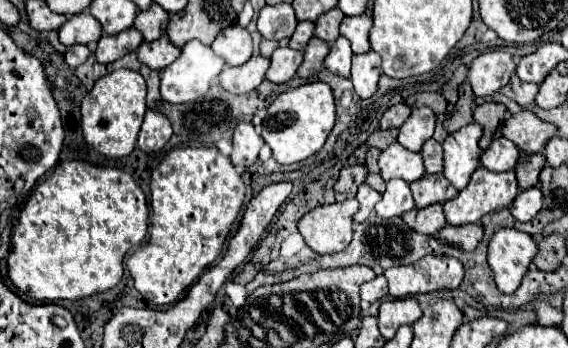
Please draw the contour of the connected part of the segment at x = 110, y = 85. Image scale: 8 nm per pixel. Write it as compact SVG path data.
M116 69L100 77L80 103L82 135L90 147L106 157L126 157L136 147L142 117L146 113L146 83L138 71Z

